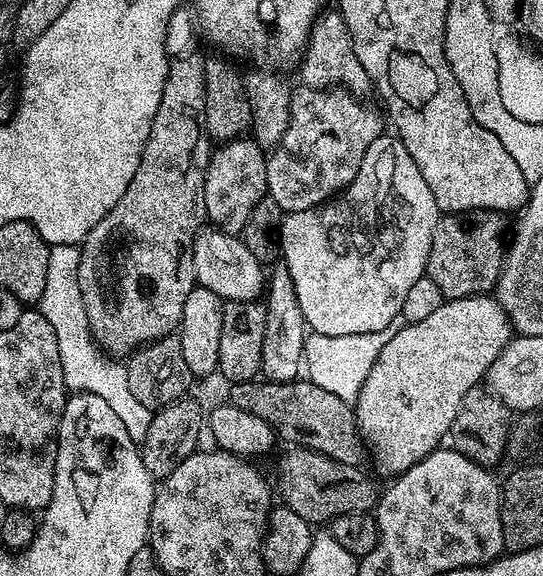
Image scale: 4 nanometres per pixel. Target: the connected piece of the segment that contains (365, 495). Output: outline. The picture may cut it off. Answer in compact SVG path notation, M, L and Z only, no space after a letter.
M290 447L287 448L287 450L287 453L284 454L282 457L282 462L280 462L278 465L278 485L276 481L276 489L277 492L278 489L280 492L282 492L282 499L280 499L281 504L288 508L291 508L292 511L300 515L301 519L306 520L311 525L317 525L317 523L323 523L324 525L342 514L371 512L377 506L378 487L375 487L373 481L366 474L360 473L362 471L357 466L346 463L340 463L338 460L334 460L330 456L320 455L319 452L314 452L311 449L303 449L301 447Z

